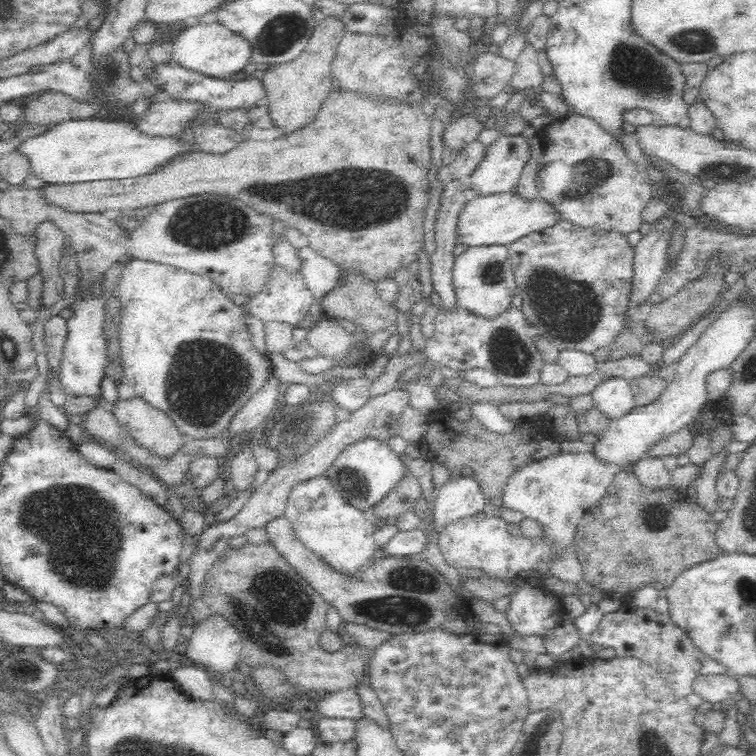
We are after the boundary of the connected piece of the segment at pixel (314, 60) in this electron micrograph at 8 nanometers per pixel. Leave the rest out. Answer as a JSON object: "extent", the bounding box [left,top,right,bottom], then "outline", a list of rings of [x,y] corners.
{"extent":[259,16,346,132],"outline":[[[326,16],[317,23],[304,50],[294,60],[280,63],[272,70],[259,74],[268,93],[270,116],[285,132],[292,132],[298,126],[308,124],[320,108],[322,100],[334,89],[331,64],[336,56],[336,46],[346,32],[346,27],[338,16]]]}

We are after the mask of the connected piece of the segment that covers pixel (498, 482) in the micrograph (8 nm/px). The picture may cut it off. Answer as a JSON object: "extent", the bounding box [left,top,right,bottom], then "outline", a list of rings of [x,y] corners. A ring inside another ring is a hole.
{"extent":[421,408,537,500],"outline":[[[446,408],[442,411],[435,410],[429,417],[429,427],[424,440],[421,440],[421,454],[430,460],[438,463],[445,463],[451,470],[451,476],[460,473],[463,465],[477,472],[477,479],[481,482],[482,492],[486,500],[490,498],[501,499],[508,479],[524,466],[536,458],[537,442],[527,437],[527,425],[518,422],[512,434],[493,433],[479,423],[479,420],[472,417],[467,423],[458,423],[451,416]]]}

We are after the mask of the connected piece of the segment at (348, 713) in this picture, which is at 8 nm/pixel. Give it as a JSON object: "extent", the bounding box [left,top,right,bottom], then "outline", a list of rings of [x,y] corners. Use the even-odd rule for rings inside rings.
{"extent":[318,689,367,721],"outline":[[[356,689],[331,693],[318,704],[319,710],[325,717],[336,716],[359,721],[367,716],[362,706],[362,695]]]}

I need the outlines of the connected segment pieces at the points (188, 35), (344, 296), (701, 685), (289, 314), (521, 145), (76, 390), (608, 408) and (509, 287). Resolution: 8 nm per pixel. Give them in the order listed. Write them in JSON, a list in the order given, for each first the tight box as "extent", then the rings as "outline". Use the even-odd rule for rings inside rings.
[{"extent":[171,21,251,78],"outline":[[[218,21],[192,22],[192,25],[186,27],[186,30],[181,32],[171,45],[173,62],[214,78],[231,78],[234,73],[243,71],[244,66],[251,61],[251,44]]]},{"extent":[321,273,396,335],"outline":[[[350,273],[348,284],[341,289],[328,293],[321,302],[321,311],[327,317],[346,324],[361,324],[368,330],[368,335],[379,329],[391,328],[396,323],[394,309],[388,307],[376,295],[374,285]]]},{"extent":[693,675,739,704],"outline":[[[700,675],[693,683],[693,693],[712,704],[739,696],[739,688],[736,676]]]},{"extent":[245,265,312,327],"outline":[[[277,265],[269,287],[251,298],[245,307],[263,322],[285,320],[294,327],[308,323],[312,293],[301,274],[289,276]]]},{"extent":[469,135,530,194],"outline":[[[501,135],[496,142],[488,147],[484,162],[478,166],[474,176],[469,180],[479,194],[494,194],[500,192],[510,192],[512,188],[518,185],[521,176],[524,174],[524,167],[529,164],[530,141],[526,136],[520,135]]]},{"extent":[58,284,107,401],"outline":[[[100,284],[95,286],[98,293],[93,299],[78,301],[74,308],[75,313],[68,319],[68,334],[63,348],[62,358],[58,362],[58,389],[66,396],[86,396],[99,401],[102,392],[103,380],[107,378],[107,346],[103,334],[105,320],[105,302],[99,294]]]},{"extent":[591,378,637,421],"outline":[[[621,378],[606,380],[591,395],[593,407],[611,421],[620,420],[637,408],[629,381]]]},{"extent":[454,245,519,320],"outline":[[[507,245],[469,246],[458,255],[454,266],[457,301],[464,310],[492,320],[512,308],[512,298],[519,293]]]}]

